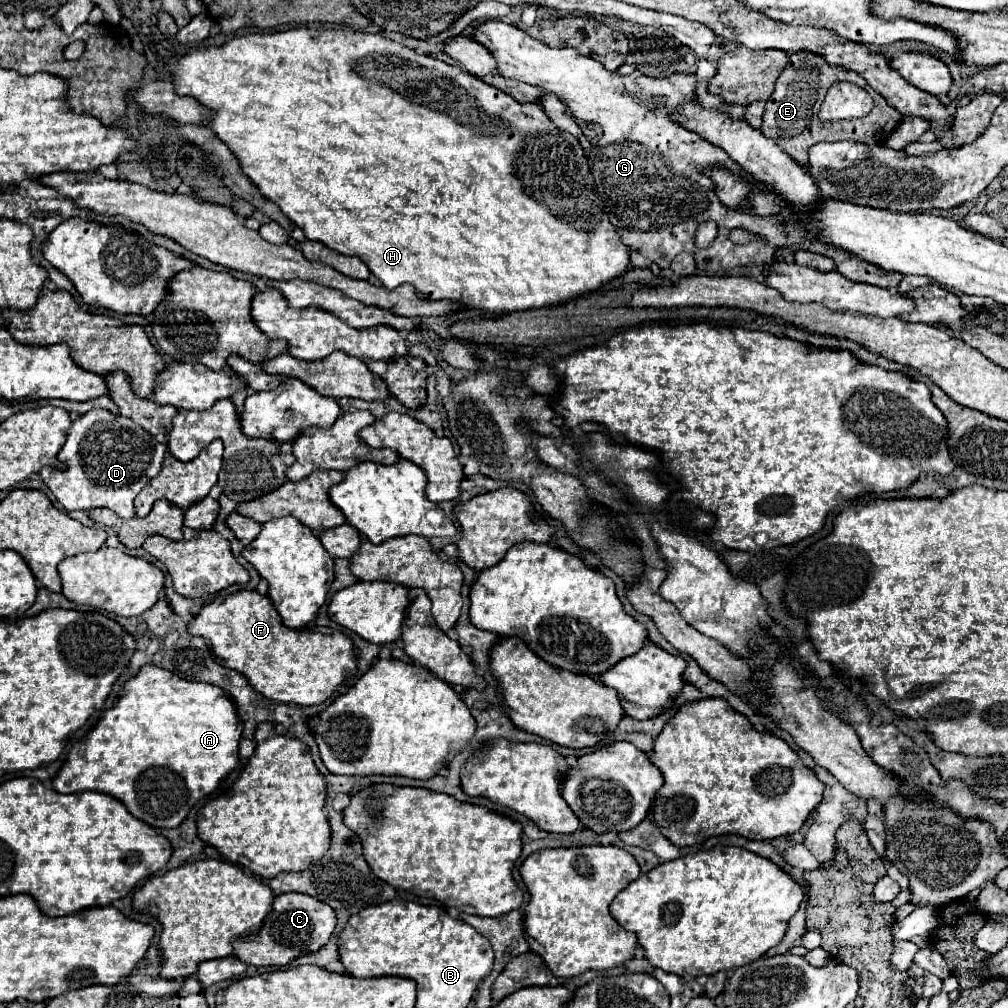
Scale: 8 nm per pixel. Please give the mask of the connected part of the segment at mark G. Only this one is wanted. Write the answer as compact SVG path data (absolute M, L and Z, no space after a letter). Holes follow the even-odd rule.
M488 21L480 25L474 31L474 39L496 57L500 75L540 85L542 89L556 93L576 119L596 121L602 125L604 137L588 153L590 171L598 195L604 199L610 221L620 233L624 245L640 251L662 269L668 269L672 259L682 251L694 255L700 271L722 271L738 265L770 267L774 263L774 249L786 243L786 229L790 223L776 213L756 215L746 209L726 207L716 197L712 177L704 171L720 165L736 177L742 177L744 169L732 161L724 149L708 143L704 137L676 121L676 109L680 109L680 103L696 97L698 79L694 73L646 77L640 75L640 71L632 71L626 77L616 75L606 71L600 61L586 57L572 47L552 49L504 21ZM660 97L666 97L664 105L648 105ZM704 221L714 221L718 225L718 235L710 247L700 249L694 243L694 237L698 225ZM734 227L744 227L768 241L734 245L728 237Z

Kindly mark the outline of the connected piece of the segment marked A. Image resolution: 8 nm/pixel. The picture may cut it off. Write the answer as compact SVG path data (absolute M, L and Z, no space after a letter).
M148 665L148 667L142 667L140 673L132 679L128 679L124 683L124 689L116 701L116 705L112 709L108 709L104 713L104 717L100 719L100 723L82 739L78 741L70 753L68 753L68 759L66 759L66 765L60 769L60 773L54 777L54 789L60 791L60 793L80 793L80 791L98 791L98 793L106 793L106 795L112 795L116 799L120 799L126 809L146 821L148 825L156 827L156 829L164 829L164 827L178 827L190 813L190 809L206 795L214 793L220 783L238 767L240 759L238 759L238 743L240 743L240 737L242 737L242 731L244 731L244 723L240 721L238 713L236 713L236 707L232 703L232 699L222 691L218 689L216 685L212 683L204 683L204 681L186 681L182 677L176 677L156 665Z

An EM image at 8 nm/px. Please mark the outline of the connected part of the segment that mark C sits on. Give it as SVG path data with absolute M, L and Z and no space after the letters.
M304 893L276 895L274 907L264 919L262 929L254 935L246 935L234 941L234 955L240 957L240 961L244 961L246 965L284 967L302 953L316 953L318 949L322 949L328 943L334 927L336 927L336 913L334 909L328 907L328 903L322 903Z

